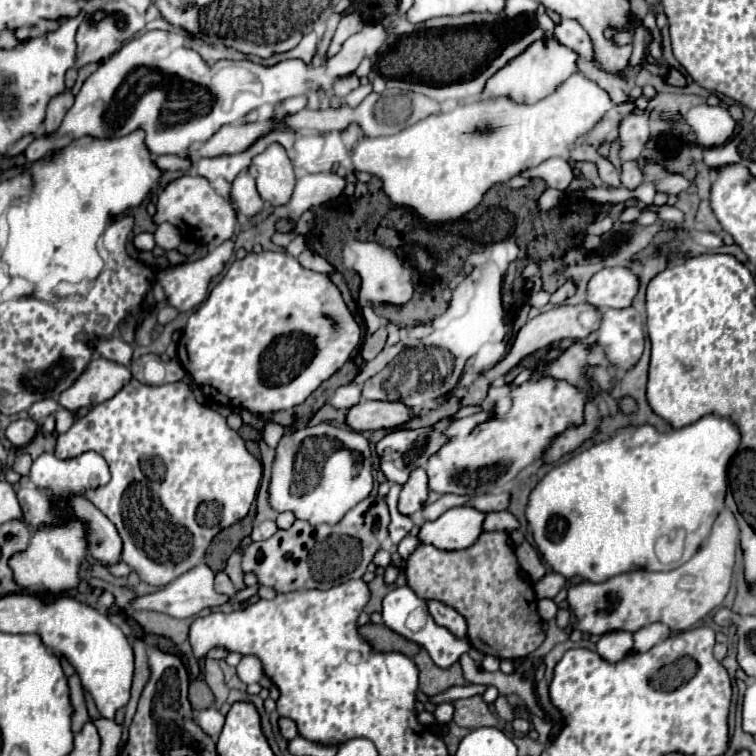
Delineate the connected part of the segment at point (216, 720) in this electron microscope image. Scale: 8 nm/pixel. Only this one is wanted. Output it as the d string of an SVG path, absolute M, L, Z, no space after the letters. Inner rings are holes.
M207 708L207 710L201 710L201 712L195 712L195 722L197 726L207 734L211 736L213 740L217 740L221 728L223 728L223 722L225 722L225 716L217 710L217 708Z

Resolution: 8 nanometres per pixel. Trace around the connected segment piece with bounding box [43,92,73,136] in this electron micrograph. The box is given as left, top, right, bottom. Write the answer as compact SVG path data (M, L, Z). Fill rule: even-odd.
M65 92L61 96L55 96L55 100L51 100L51 104L47 106L47 116L45 116L45 136L51 136L59 130L67 110L73 106L73 96L71 92Z

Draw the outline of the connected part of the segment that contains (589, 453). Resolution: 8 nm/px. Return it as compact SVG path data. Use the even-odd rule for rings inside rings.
M703 416L701 420L697 420L695 424L691 426L685 426L681 430L671 430L669 434L663 434L663 432L657 432L653 426L639 426L639 428L625 428L621 430L615 438L609 438L607 442L601 442L601 444L595 444L591 446L589 450L577 454L573 460L569 460L567 464L559 466L559 468L553 468L539 484L537 488L531 492L529 496L529 506L527 506L527 520L529 520L529 526L533 530L533 540L539 548L539 552L543 554L543 558L551 564L551 568L559 574L563 574L565 578L573 578L573 576L581 576L585 580L595 580L595 582L601 582L601 580L607 580L607 578L613 578L617 574L625 574L625 572L631 572L631 570L669 570L671 566L665 566L657 560L655 556L655 542L661 538L661 536L667 536L671 532L677 532L681 528L685 528L687 532L687 538L685 538L685 556L683 556L683 562L689 560L695 550L699 548L701 540L709 536L711 532L711 526L717 518L717 514L723 510L725 506L725 494L727 494L727 468L729 468L729 462L735 454L739 446L739 430L735 428L735 424L731 424L731 420L727 418L721 418L721 416Z

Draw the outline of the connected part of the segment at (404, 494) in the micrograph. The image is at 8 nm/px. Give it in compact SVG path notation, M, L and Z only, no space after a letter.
M417 468L411 472L407 484L401 490L399 496L399 512L403 516L415 516L423 510L429 495L428 476L423 468Z

